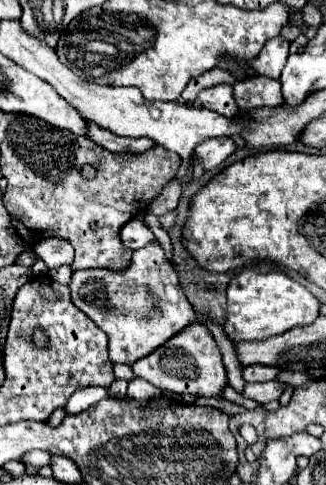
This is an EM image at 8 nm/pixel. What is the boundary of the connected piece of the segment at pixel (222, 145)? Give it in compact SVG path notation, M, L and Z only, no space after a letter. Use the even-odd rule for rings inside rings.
M217 137L213 141L205 141L205 145L197 145L195 153L203 159L205 169L217 167L225 157L229 157L235 151L235 141L231 137Z

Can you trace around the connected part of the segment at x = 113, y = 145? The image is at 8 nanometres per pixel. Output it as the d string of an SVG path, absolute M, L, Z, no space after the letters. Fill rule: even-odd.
M87 125L87 133L85 133L93 143L105 147L107 151L113 151L113 153L141 153L149 147L153 147L155 143L141 137L141 139L127 139L127 137L117 137L97 125Z

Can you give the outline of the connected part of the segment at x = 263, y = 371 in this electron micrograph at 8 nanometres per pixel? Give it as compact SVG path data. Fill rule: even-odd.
M247 365L243 369L243 379L249 383L249 381L271 381L271 379L277 379L277 375L281 373L281 369L277 367L263 367L263 365Z

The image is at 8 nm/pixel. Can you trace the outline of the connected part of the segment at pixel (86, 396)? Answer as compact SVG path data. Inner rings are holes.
M85 387L85 389L79 389L71 395L71 399L67 401L65 409L67 413L83 413L85 407L91 407L95 405L97 401L109 397L109 389L107 387Z

